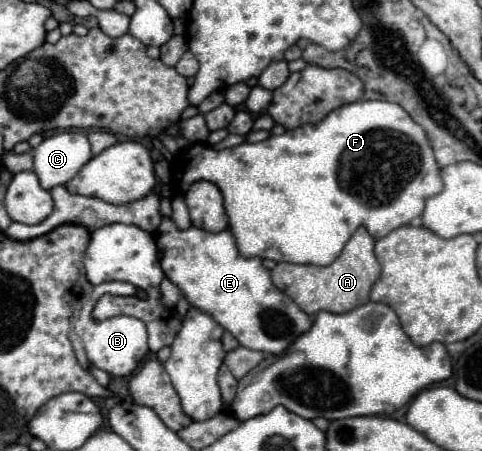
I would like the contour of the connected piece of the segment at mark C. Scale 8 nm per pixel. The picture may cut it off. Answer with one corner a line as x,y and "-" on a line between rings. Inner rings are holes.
62,131
44,139
34,151
34,173
44,189
66,185
90,159
90,141
84,133

